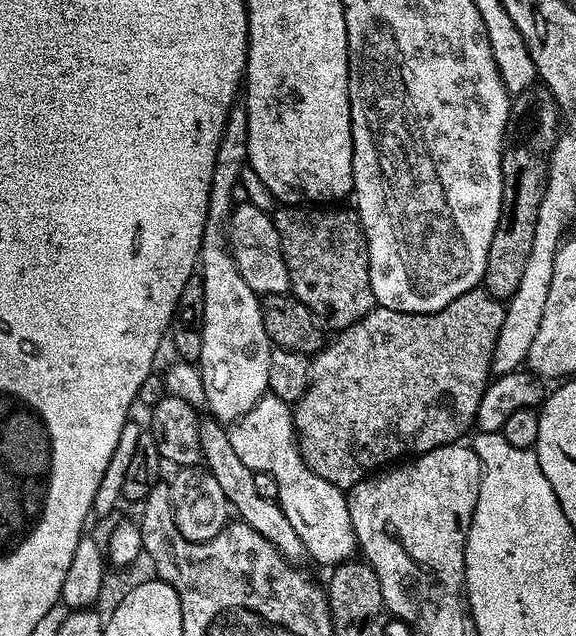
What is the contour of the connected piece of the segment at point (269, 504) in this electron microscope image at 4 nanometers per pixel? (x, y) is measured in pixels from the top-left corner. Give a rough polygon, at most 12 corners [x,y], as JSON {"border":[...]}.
{"border":[[218,420],[200,422],[204,464],[238,518],[289,561],[306,549],[257,490]]}

